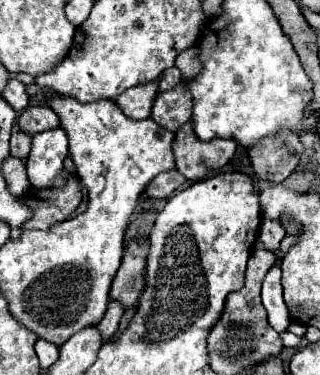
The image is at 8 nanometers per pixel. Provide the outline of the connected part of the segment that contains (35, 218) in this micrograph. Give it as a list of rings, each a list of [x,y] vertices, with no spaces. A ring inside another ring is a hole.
[[[76,174],[60,188],[28,188],[20,202],[32,210],[32,218],[22,224],[22,230],[52,230],[52,226],[68,220],[82,202],[82,186]]]

